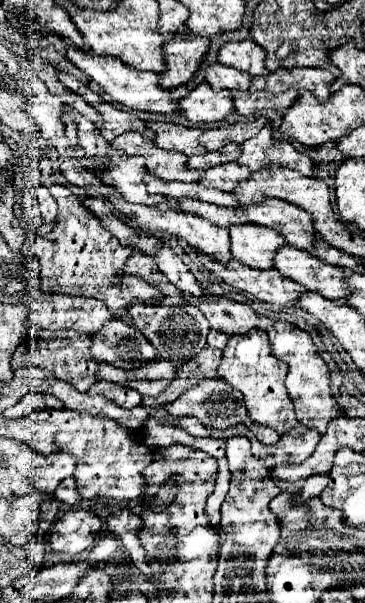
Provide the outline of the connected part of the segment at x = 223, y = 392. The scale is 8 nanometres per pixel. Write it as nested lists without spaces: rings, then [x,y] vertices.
[[[205,378],[205,380],[201,380],[197,386],[185,390],[175,402],[167,404],[165,410],[167,410],[169,416],[175,416],[175,418],[177,416],[195,416],[207,428],[229,428],[229,426],[235,426],[235,424],[245,424],[245,426],[249,426],[255,432],[257,440],[263,442],[263,444],[277,444],[279,438],[281,438],[275,430],[263,428],[261,424],[251,422],[247,412],[245,412],[243,394],[233,390],[231,384],[227,380],[221,380],[221,378]]]

